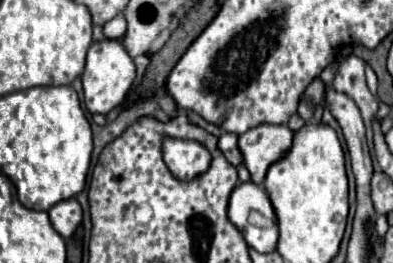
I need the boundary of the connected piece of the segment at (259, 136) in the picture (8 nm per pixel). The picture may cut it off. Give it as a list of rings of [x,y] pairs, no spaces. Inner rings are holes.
[[[257,125],[239,135],[239,149],[243,163],[251,173],[251,181],[261,185],[267,169],[283,159],[293,145],[293,131],[287,125]]]

